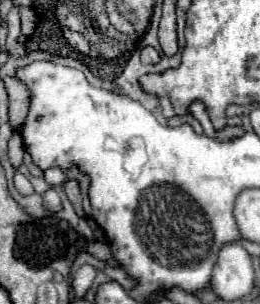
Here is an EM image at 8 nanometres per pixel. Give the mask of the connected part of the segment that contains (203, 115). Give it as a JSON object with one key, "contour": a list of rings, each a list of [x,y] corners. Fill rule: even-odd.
{"contour":[[[193,101],[189,107],[187,107],[187,111],[193,115],[193,117],[197,117],[197,121],[203,125],[203,129],[205,129],[205,135],[211,135],[211,137],[215,137],[215,129],[213,129],[213,125],[211,125],[211,119],[209,119],[209,115],[207,115],[207,107],[203,105],[203,101]]]}

